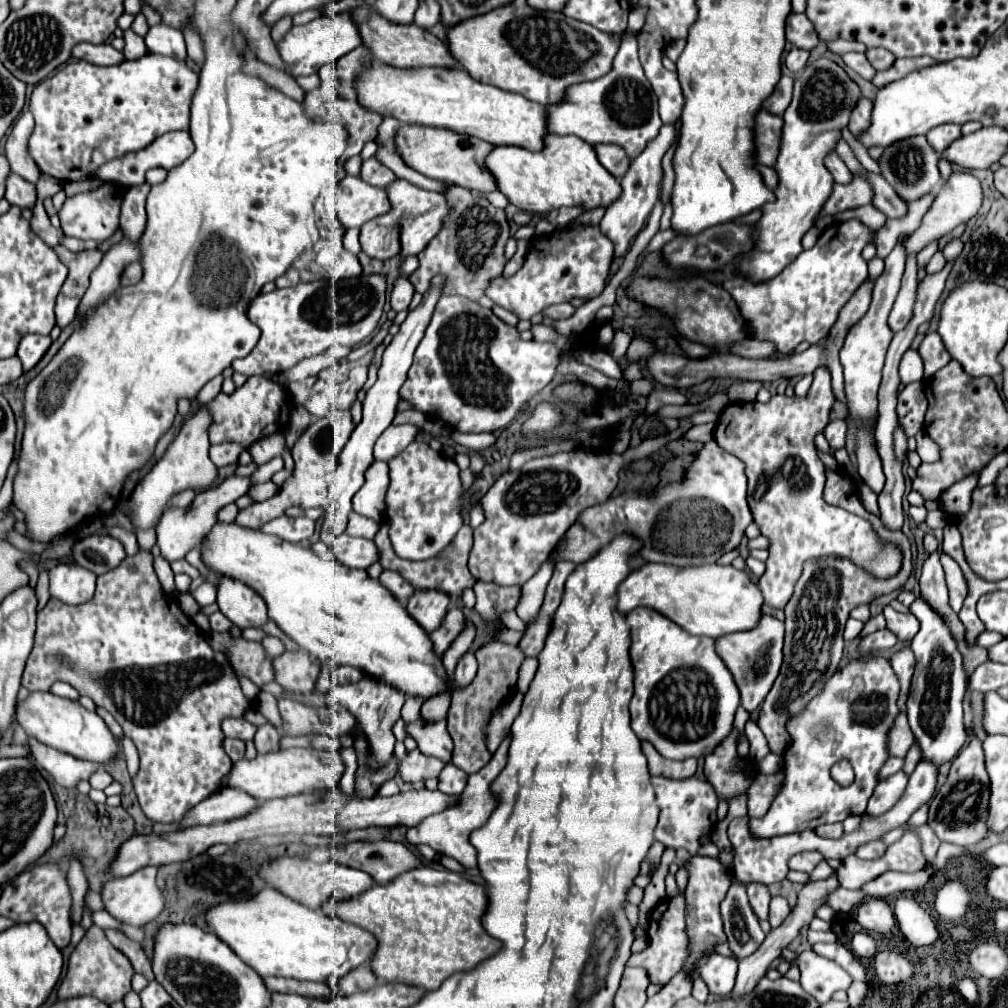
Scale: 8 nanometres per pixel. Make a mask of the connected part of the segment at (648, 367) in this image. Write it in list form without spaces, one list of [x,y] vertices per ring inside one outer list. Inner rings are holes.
[[[866,281],[858,295],[852,297],[852,301],[840,311],[840,317],[838,321],[834,323],[834,327],[830,329],[828,337],[822,339],[820,343],[812,345],[808,351],[800,353],[800,355],[790,355],[790,357],[784,357],[784,359],[768,359],[768,361],[754,361],[754,359],[744,359],[740,355],[728,355],[728,353],[714,353],[714,355],[708,355],[704,359],[690,359],[690,357],[684,357],[684,355],[672,355],[672,353],[656,353],[652,357],[646,359],[644,363],[644,371],[658,383],[666,385],[666,387],[692,387],[692,385],[698,385],[698,383],[704,383],[706,379],[716,379],[716,377],[730,377],[730,379],[736,379],[736,381],[776,381],[776,379],[782,379],[782,377],[798,377],[798,375],[808,375],[812,373],[816,367],[820,365],[828,365],[830,369],[830,375],[832,375],[832,391],[834,391],[834,397],[840,401],[840,403],[848,403],[846,401],[846,393],[844,393],[844,377],[842,377],[842,365],[838,361],[838,351],[840,351],[840,345],[844,341],[844,335],[846,331],[866,313],[868,305],[870,305],[870,297],[872,297],[872,281]]]

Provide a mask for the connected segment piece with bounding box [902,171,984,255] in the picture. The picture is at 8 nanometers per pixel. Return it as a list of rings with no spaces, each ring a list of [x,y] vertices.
[[[954,171],[950,175],[948,181],[944,181],[934,197],[934,203],[930,205],[930,209],[926,211],[926,215],[922,217],[922,223],[920,227],[906,235],[902,239],[902,247],[906,251],[906,255],[914,255],[914,253],[920,253],[926,245],[938,241],[940,237],[944,237],[946,233],[950,233],[954,227],[962,225],[962,223],[968,223],[980,209],[982,205],[982,199],[984,199],[984,191],[982,191],[982,183],[978,177],[974,177],[970,171]]]

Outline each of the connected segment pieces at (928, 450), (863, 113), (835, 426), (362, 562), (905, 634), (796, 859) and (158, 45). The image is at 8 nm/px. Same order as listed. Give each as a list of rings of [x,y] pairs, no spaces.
[[[924,431],[916,433],[916,443],[918,443],[916,451],[918,451],[918,455],[920,455],[922,461],[932,463],[932,461],[938,461],[940,459],[940,447]]]
[[[862,97],[862,101],[858,101],[858,105],[854,107],[852,119],[848,123],[850,133],[858,139],[860,133],[864,133],[870,127],[870,119],[872,119],[872,101],[868,101],[866,97]]]
[[[836,419],[836,421],[830,421],[824,429],[824,435],[830,443],[832,449],[840,449],[844,447],[844,441],[846,441],[846,421],[842,419]]]
[[[350,537],[348,543],[332,547],[332,553],[340,563],[344,563],[346,567],[354,567],[354,569],[366,569],[374,561],[378,561],[378,549],[374,541],[368,541],[368,539]]]
[[[892,607],[884,609],[884,617],[886,617],[886,627],[898,637],[898,643],[906,643],[910,641],[910,637],[914,637],[916,633],[916,617],[914,615],[904,615],[894,611]]]
[[[806,851],[806,853],[800,853],[800,855],[794,855],[790,861],[788,861],[788,867],[790,869],[798,869],[798,871],[812,871],[818,861],[822,859],[822,855],[818,851]]]
[[[162,21],[158,25],[154,25],[154,27],[150,27],[150,31],[146,35],[146,47],[152,53],[186,59],[184,35],[180,33],[180,29],[172,27],[172,25],[166,25]]]

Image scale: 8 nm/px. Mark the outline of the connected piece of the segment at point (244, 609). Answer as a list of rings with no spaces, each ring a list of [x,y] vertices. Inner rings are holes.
[[[218,575],[218,599],[220,611],[238,627],[262,627],[268,619],[264,599],[246,583]]]

